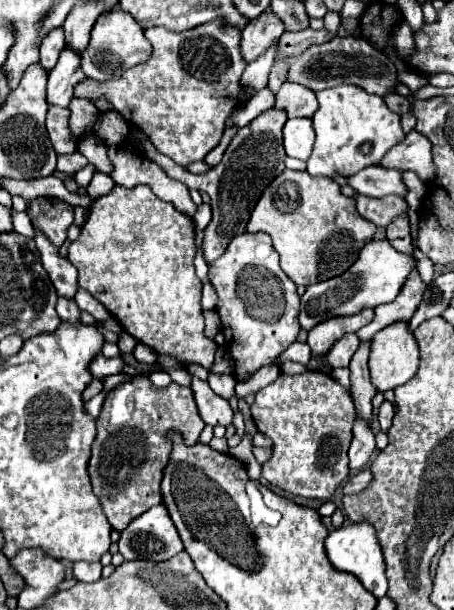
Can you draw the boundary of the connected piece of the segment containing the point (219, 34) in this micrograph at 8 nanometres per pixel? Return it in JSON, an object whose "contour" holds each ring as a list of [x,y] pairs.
{"contour":[[[211,21],[187,33],[147,29],[145,37],[153,45],[149,61],[129,69],[115,81],[99,83],[83,79],[83,83],[75,85],[75,97],[95,101],[105,95],[111,107],[141,127],[163,155],[181,167],[189,167],[217,147],[227,117],[243,103],[239,95],[239,79],[245,69],[239,53],[241,33],[239,29],[227,29],[219,21]]]}

